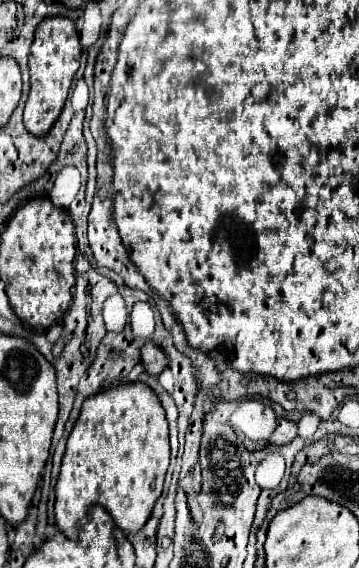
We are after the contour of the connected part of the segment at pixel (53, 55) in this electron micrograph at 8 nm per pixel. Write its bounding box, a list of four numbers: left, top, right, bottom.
[25,17,81,135]

